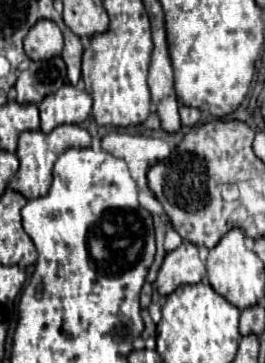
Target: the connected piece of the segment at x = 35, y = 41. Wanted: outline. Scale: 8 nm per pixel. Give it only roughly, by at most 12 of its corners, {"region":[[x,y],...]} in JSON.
{"region":[[40,19],[24,39],[32,61],[62,51],[62,33],[54,21]]}

